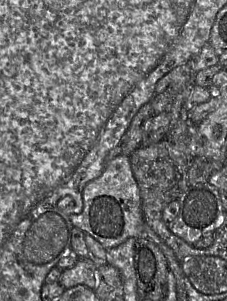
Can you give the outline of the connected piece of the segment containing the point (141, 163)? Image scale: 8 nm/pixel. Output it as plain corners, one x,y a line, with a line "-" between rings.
165,138
148,146
139,146
130,155
133,175
139,186
145,223
170,247
178,260
183,262
194,256
209,256
209,248
199,249
176,236
163,220
163,210
171,201
180,197
189,186
188,170
193,161
189,140
171,141

